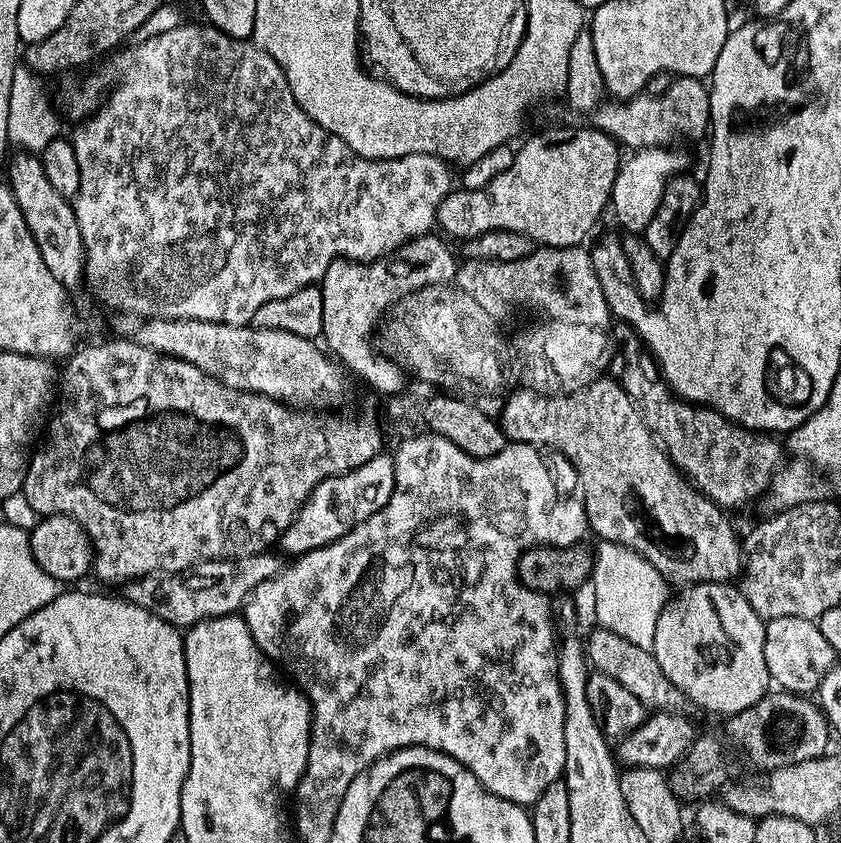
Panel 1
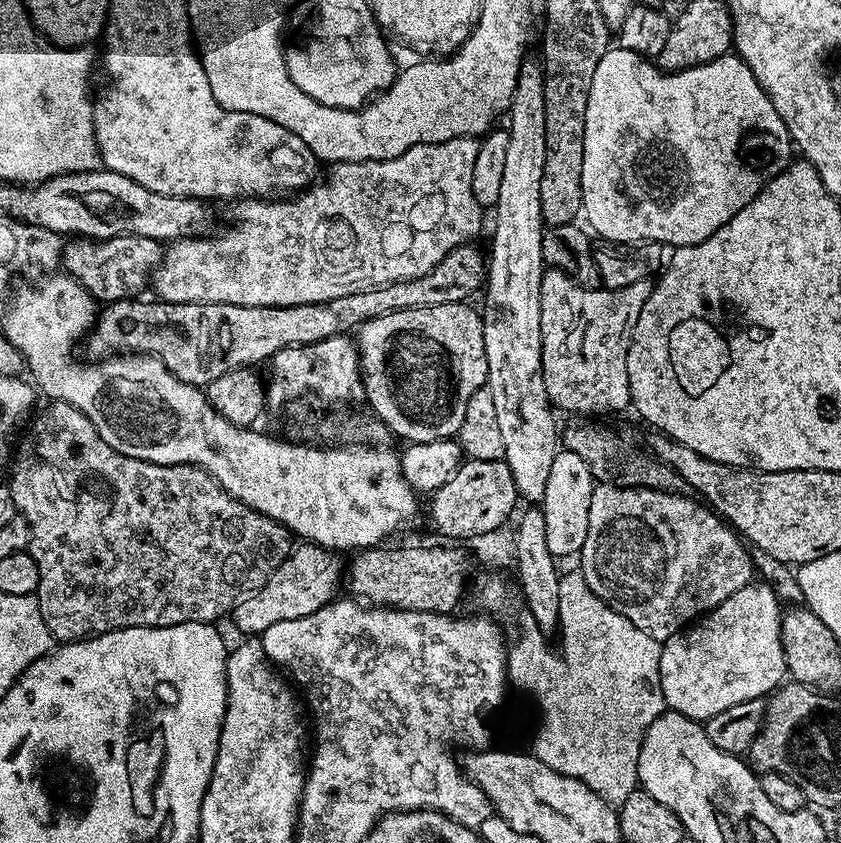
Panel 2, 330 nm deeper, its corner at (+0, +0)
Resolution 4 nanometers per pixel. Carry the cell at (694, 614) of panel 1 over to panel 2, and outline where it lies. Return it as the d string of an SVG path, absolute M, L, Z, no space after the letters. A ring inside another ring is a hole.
M753 582L734 590L726 602L713 612L705 612L686 628L675 632L660 646L660 681L665 705L671 711L697 722L707 722L714 714L738 706L738 702L750 702L767 697L786 680L784 651L780 637L782 602L769 584Z

